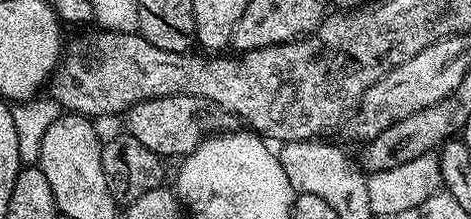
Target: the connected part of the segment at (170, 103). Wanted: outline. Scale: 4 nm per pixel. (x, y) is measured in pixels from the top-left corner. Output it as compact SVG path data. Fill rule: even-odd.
M175 94L162 96L154 100L146 100L131 106L126 112L128 118L127 133L133 134L138 144L146 144L150 152L157 154L161 160L168 158L183 159L184 155L192 154L214 134L223 134L237 129L238 119L226 108L220 108L202 96Z

